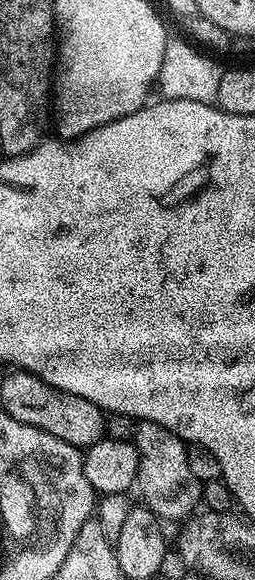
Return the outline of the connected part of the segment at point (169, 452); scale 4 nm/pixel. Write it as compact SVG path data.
M139 421L135 425L133 440L139 454L139 478L137 491L143 494L142 502L160 520L186 520L196 514L203 497L203 486L193 472L189 470L188 444L183 442L165 425L153 421Z

